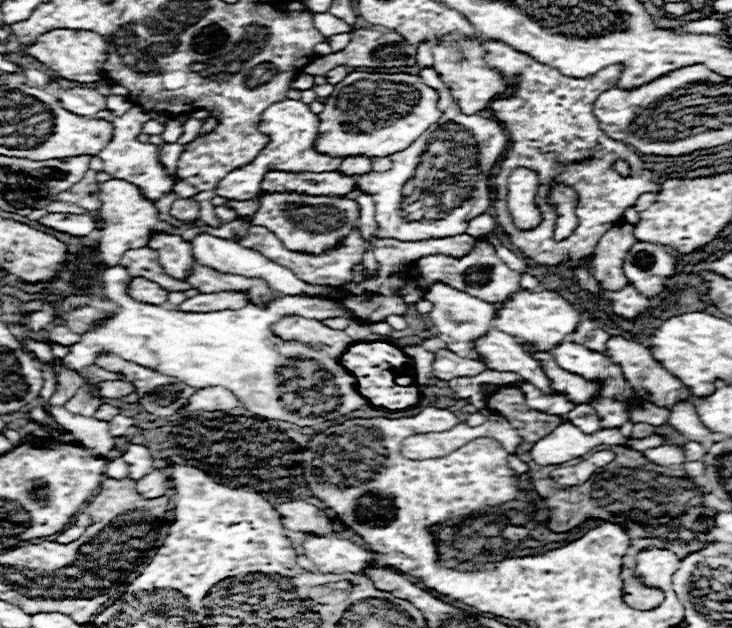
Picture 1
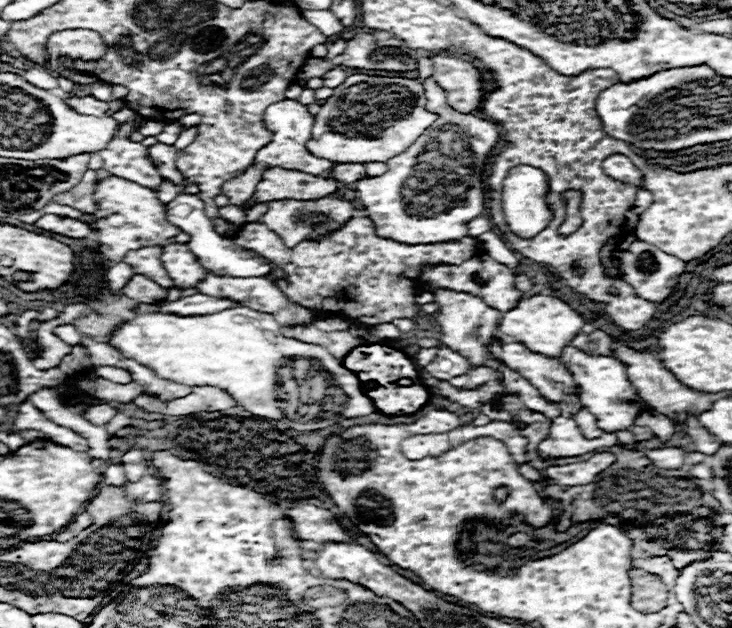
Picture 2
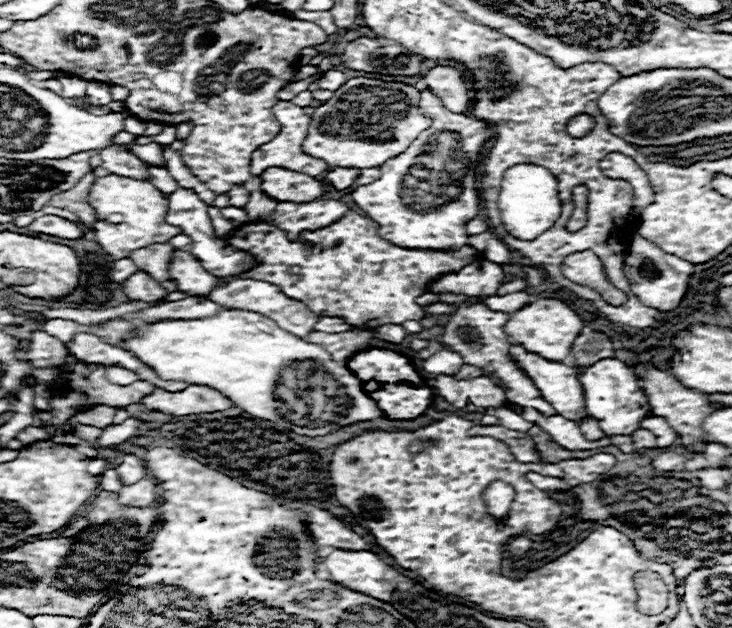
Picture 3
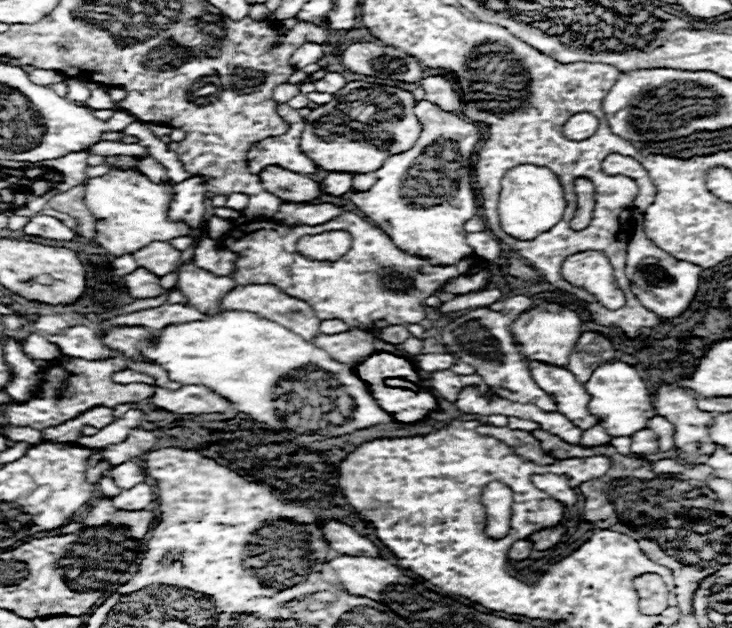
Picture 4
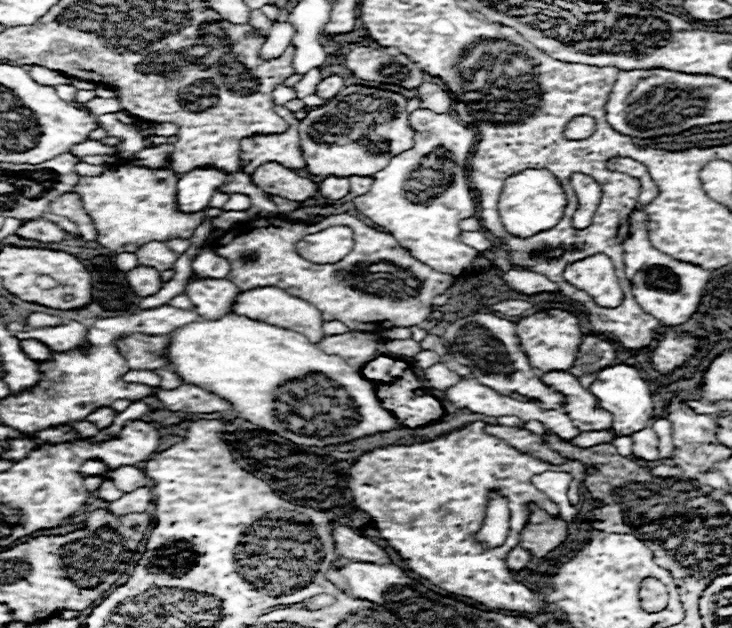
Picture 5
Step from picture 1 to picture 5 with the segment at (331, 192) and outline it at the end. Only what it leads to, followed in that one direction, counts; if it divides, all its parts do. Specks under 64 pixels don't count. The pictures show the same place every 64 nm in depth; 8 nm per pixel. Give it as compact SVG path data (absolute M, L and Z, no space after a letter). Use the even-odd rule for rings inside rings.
M276 162L262 164L260 168L256 168L252 178L264 192L272 196L282 196L294 202L304 202L312 198L318 188L316 182L304 176L298 176L294 170L284 168L282 164L276 164Z

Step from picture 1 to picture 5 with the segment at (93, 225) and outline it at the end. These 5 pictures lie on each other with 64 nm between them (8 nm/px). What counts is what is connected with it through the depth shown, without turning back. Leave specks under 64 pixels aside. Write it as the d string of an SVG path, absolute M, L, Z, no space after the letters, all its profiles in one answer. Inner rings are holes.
M28 220L18 228L16 234L26 240L40 240L40 242L60 242L68 236L68 232L64 232L58 224L50 220Z

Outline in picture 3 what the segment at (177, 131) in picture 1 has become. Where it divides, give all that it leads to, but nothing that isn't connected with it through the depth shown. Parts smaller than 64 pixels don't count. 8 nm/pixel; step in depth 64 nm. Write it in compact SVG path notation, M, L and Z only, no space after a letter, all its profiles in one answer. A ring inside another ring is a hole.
M165 125L164 130L159 135L153 137L154 142L162 145L171 145L176 140L176 127Z

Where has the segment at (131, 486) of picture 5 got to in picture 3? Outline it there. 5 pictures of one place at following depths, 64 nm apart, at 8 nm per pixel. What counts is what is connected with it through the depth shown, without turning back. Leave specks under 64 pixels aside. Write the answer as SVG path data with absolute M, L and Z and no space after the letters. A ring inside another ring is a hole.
M126 454L122 464L116 470L118 470L118 474L120 474L124 484L134 484L134 482L138 482L140 478L146 476L144 462L138 456L134 456L134 454Z

